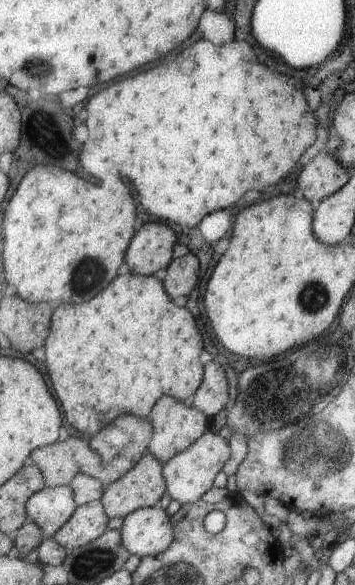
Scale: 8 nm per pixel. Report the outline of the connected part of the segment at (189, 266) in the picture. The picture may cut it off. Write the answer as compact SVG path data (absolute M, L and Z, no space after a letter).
M195 254L176 257L166 267L163 288L173 300L175 297L187 297L192 285L198 279L198 259Z

